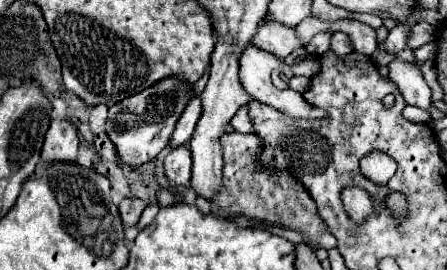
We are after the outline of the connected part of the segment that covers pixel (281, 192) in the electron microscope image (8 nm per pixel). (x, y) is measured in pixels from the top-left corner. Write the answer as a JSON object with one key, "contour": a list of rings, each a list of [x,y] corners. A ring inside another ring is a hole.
{"contour":[[[225,133],[221,137],[223,145],[223,189],[215,197],[217,207],[229,215],[245,215],[245,217],[255,217],[267,223],[281,225],[285,229],[293,229],[303,235],[303,241],[307,245],[323,247],[323,249],[333,249],[337,247],[337,239],[329,233],[329,229],[323,225],[323,221],[317,217],[315,201],[311,201],[311,195],[303,185],[299,185],[293,177],[287,177],[287,173],[269,173],[265,169],[259,169],[255,163],[261,141],[255,137],[255,133]]]}

